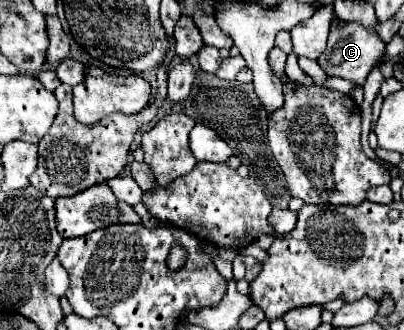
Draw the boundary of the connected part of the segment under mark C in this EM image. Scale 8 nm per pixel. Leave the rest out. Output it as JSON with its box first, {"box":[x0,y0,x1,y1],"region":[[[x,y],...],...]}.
{"box":[317,22,385,86],"region":[[[345,22],[343,28],[331,28],[331,34],[329,36],[331,38],[327,42],[327,48],[319,56],[319,60],[317,60],[319,66],[325,70],[327,76],[345,78],[345,80],[351,80],[351,82],[363,86],[369,70],[375,64],[381,64],[381,58],[385,54],[385,44],[375,34],[367,32],[359,24],[351,24],[351,22]]]}

